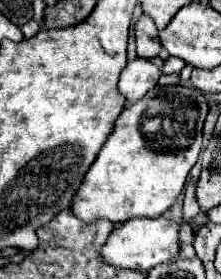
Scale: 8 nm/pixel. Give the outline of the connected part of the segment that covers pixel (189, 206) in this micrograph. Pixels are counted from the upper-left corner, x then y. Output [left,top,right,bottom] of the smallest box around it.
[184,179,200,221]

